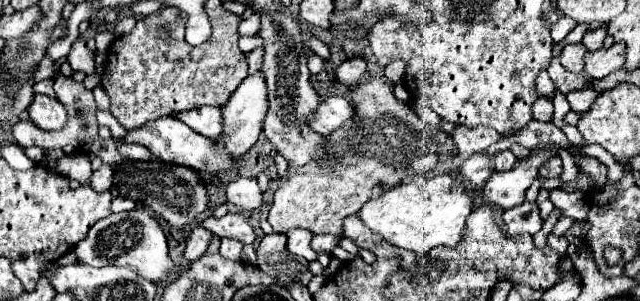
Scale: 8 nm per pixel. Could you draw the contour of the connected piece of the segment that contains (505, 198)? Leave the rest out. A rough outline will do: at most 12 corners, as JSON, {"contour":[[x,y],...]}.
{"contour":[[538,148],[508,172],[492,172],[480,196],[502,210],[526,200],[556,148]]}

